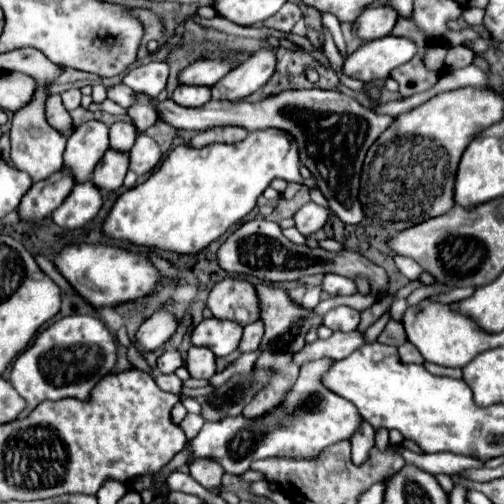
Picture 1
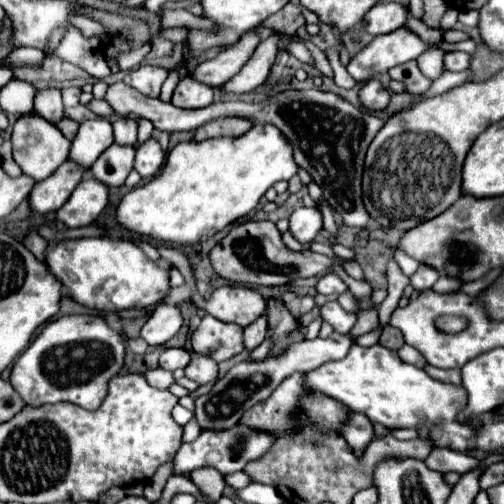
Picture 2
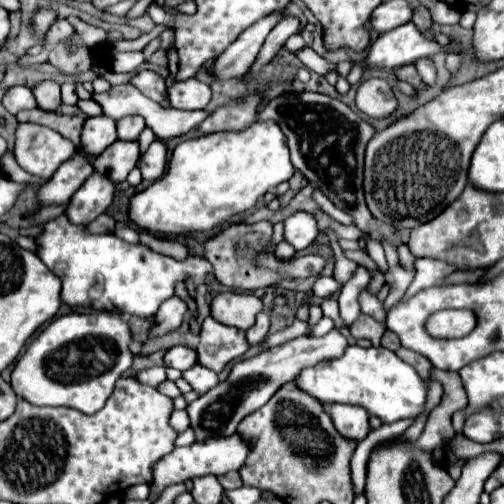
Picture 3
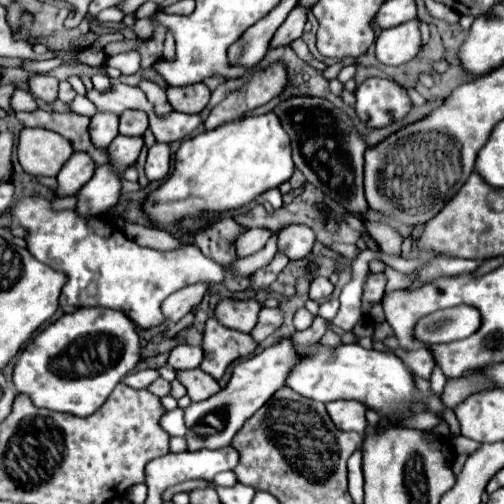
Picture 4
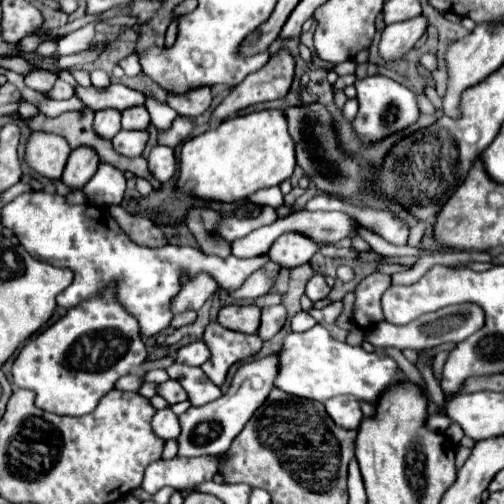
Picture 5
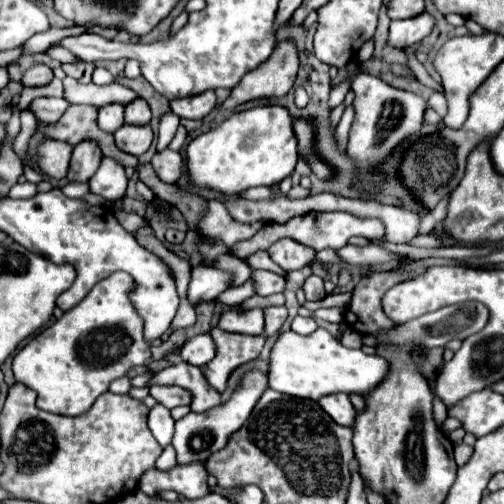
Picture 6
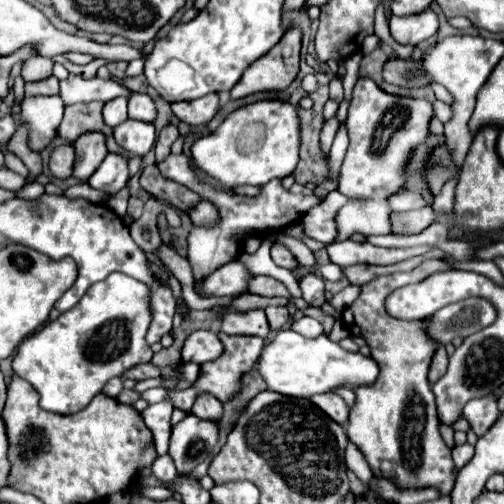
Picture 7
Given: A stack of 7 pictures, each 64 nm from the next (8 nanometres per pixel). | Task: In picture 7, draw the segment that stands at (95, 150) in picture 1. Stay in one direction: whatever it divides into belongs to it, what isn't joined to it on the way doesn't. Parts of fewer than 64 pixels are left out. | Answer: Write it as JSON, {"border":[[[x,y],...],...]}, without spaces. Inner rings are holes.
{"border":[[[118,96],[118,98],[110,100],[110,102],[104,106],[104,122],[106,122],[110,128],[114,128],[114,126],[118,126],[120,122],[128,120],[126,104],[128,104],[128,98]]]}

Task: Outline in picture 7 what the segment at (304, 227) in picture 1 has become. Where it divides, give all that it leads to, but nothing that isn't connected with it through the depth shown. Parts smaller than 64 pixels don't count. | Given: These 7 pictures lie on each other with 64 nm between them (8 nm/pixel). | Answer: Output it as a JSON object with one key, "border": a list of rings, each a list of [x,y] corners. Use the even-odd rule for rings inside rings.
{"border":[[[274,244],[274,246],[272,246],[272,260],[274,260],[274,264],[276,264],[276,266],[288,268],[288,270],[294,270],[294,268],[298,266],[296,258],[292,256],[292,252],[290,252],[290,250],[286,250],[286,248],[284,248],[284,246],[280,246],[280,244]]]}

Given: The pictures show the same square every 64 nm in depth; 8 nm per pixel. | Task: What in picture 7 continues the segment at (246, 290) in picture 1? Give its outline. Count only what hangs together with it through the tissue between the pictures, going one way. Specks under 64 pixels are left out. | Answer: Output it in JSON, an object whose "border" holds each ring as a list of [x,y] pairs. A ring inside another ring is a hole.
{"border":[[[264,310],[250,312],[228,312],[222,318],[220,332],[228,336],[260,336],[266,338],[270,334],[270,326]]]}

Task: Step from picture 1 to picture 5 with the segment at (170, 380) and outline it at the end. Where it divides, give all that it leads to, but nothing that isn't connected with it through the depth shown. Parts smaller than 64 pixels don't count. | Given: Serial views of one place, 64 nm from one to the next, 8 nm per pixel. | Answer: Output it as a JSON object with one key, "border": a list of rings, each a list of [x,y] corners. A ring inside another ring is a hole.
{"border":[[[136,374],[122,376],[122,378],[114,384],[114,388],[116,388],[116,390],[122,390],[122,392],[136,392],[140,386],[142,386],[142,378],[136,376]]]}

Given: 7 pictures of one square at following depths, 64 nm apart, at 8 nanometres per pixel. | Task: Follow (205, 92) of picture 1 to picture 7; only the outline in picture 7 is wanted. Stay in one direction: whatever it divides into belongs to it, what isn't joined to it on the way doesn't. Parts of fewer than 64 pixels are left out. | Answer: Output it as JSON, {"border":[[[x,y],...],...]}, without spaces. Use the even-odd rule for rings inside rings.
{"border":[[[208,94],[196,100],[188,100],[188,102],[176,102],[172,104],[172,112],[176,114],[178,120],[190,124],[190,126],[200,126],[200,124],[208,124],[216,112],[218,112],[218,94]]]}

